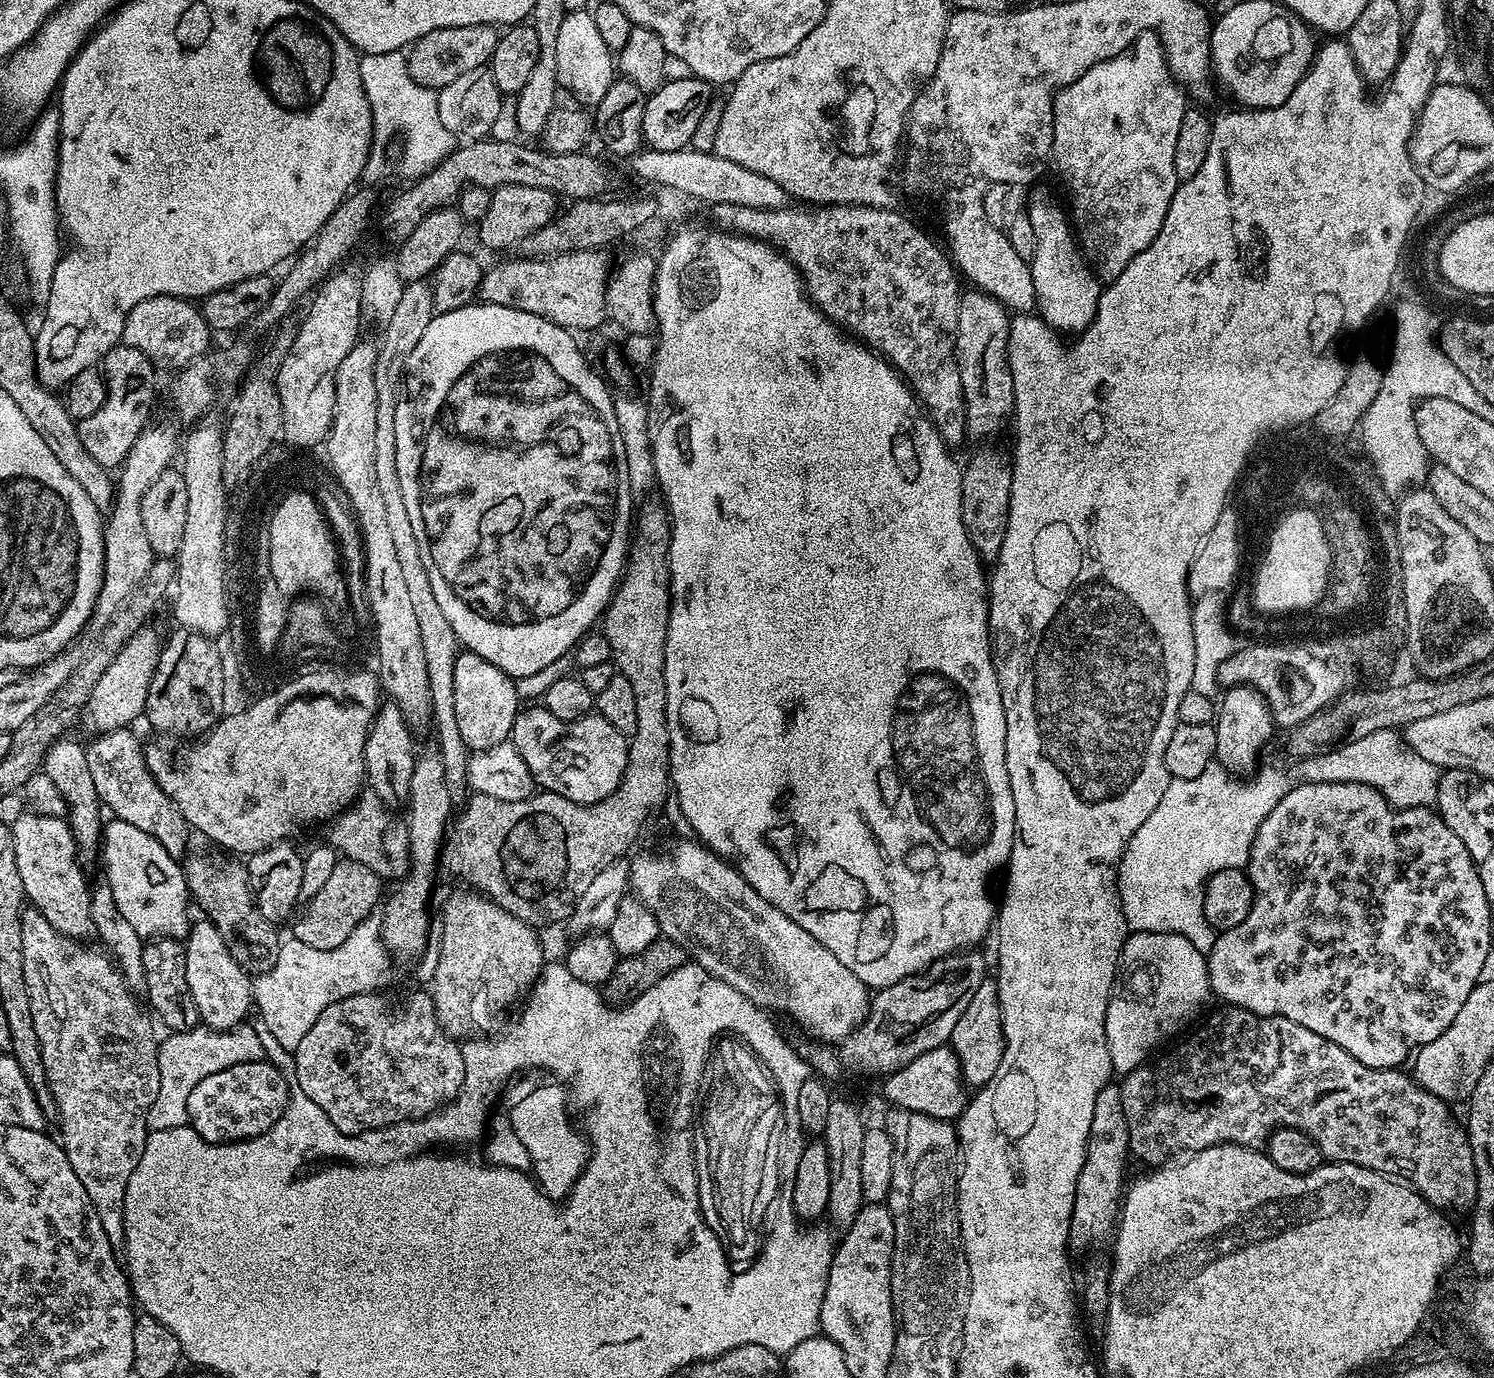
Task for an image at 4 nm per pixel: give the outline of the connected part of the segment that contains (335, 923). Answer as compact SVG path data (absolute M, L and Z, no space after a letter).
M344 858L334 866L334 871L330 873L330 878L326 882L326 886L322 886L322 890L318 890L318 894L314 894L314 898L307 901L304 913L299 913L300 921L293 926L291 935L295 939L306 942L306 946L314 946L314 950L334 950L334 946L342 946L342 942L346 942L346 938L350 938L358 925L360 925L367 916L373 915L377 911L380 900L380 884L381 877L375 876L369 868L362 866L358 862Z

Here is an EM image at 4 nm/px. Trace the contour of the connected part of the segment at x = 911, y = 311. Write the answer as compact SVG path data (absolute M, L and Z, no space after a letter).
M712 204L712 216L717 220L719 227L731 230L741 236L751 236L753 240L767 240L774 248L779 248L785 256L791 260L797 272L800 274L802 287L809 300L824 313L826 319L831 320L843 331L851 334L855 339L865 343L873 352L884 357L897 372L904 378L905 384L911 388L916 399L920 401L927 417L940 432L940 437L949 446L960 444L966 440L964 430L964 399L962 398L962 384L956 370L956 327L958 326L958 310L962 295L961 281L958 279L957 269L953 261L915 224L907 220L902 213L892 208L867 208L866 206L854 206L853 204L833 204L831 206L787 206L780 209L751 209L750 206L732 204Z

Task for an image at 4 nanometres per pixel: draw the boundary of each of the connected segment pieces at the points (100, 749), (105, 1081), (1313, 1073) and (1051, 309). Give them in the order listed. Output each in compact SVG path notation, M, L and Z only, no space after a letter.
M119 728L116 731L99 733L92 738L91 744L86 749L86 760L88 760L89 771L93 777L94 788L98 792L101 803L112 812L110 813L115 819L130 822L138 830L145 831L146 834L154 837L156 841L166 850L167 853L177 858L185 855L185 848L188 844L188 835L190 829L185 819L182 818L181 812L174 806L173 800L165 794L158 786L155 778L150 774L145 764L144 746L140 744L133 729Z
M25 907L24 911L20 913L20 922L22 924L22 974L26 978L26 994L30 994L30 1014L34 1014L34 1030L38 1034L38 1046L42 1050L42 1066L46 1070L48 1085L50 1086L52 1097L56 1103L56 1116L58 1117L58 1121L60 1120L60 1133L58 1133L58 1136L63 1143L66 1158L70 1158L70 1166L74 1166L74 1174L78 1174L78 1182L82 1182L82 1186L86 1186L86 1194L90 1194L90 1202L94 1202L94 1206L98 1210L98 1218L102 1218L102 1230L106 1230L106 1238L110 1238L110 1242L112 1243L113 1248L120 1250L124 1247L124 1199L126 1198L126 1186L130 1182L130 1174L134 1174L134 1166L138 1166L138 1158L142 1158L142 1150L146 1146L146 1138L149 1134L149 1129L147 1126L147 1114L149 1113L151 1106L153 1106L154 1100L158 1097L159 1043L158 1037L156 1038L155 1034L152 1033L152 1024L154 1025L154 1020L151 1015L148 1015L148 1017L144 1014L145 1009L142 1007L142 1004L142 1009L140 1009L140 1004L138 1001L136 1001L137 993L128 987L128 984L124 980L124 975L121 974L116 961L108 955L107 951L101 950L99 947L96 947L97 949L87 948L89 946L87 943L78 940L64 942L64 937L58 940L58 942L60 942L60 946L58 946L58 948L54 948L54 942L56 942L56 940L54 940L54 926L50 926L50 922L46 922L46 918L42 918L40 911L34 907Z
M1220 1006L1217 1012L1211 1012L1209 1011L1203 1017L1204 1024L1197 1023L1183 1037L1185 1040L1177 1048L1170 1049L1165 1056L1157 1055L1155 1058L1149 1059L1123 1077L1124 1084L1119 1085L1120 1097L1122 1098L1122 1110L1126 1110L1126 1122L1130 1130L1128 1146L1135 1159L1137 1156L1138 1159L1152 1164L1148 1166L1160 1166L1181 1154L1201 1152L1203 1148L1209 1148L1215 1144L1240 1144L1244 1148L1259 1149L1275 1128L1297 1128L1306 1133L1319 1146L1320 1155L1325 1161L1357 1164L1375 1172L1383 1172L1393 1178L1399 1178L1401 1181L1411 1184L1429 1204L1433 1204L1434 1207L1441 1210L1449 1210L1448 1208L1468 1210L1473 1207L1476 1192L1474 1159L1465 1129L1459 1123L1456 1125L1452 1121L1452 1116L1448 1113L1449 1105L1420 1087L1407 1071L1404 1073L1404 1070L1394 1068L1366 1066L1362 1062L1358 1062L1358 1058L1346 1054L1346 1050L1342 1050L1342 1046L1334 1046L1334 1042L1322 1038L1322 1034L1314 1034L1314 1030L1306 1030L1306 1026L1298 1026L1298 1022L1290 1022L1290 1018L1259 1016L1245 1008L1231 1006Z
M1040 188L1029 195L1026 200L1026 215L1030 218L1030 226L1034 226L1034 235L1038 238L1038 246L1034 249L1032 277L1034 278L1034 294L1036 295L1035 311L1047 324L1061 334L1079 334L1090 324L1098 310L1098 302L1102 291L1101 281L1090 267L1075 235L1069 213L1047 192Z

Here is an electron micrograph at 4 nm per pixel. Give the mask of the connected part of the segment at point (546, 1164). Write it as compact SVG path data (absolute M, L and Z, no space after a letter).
M553 1083L550 1090L548 1086L538 1088L536 1096L526 1098L514 1112L514 1126L520 1138L526 1142L540 1140L540 1145L534 1148L534 1178L542 1178L546 1190L554 1196L564 1194L566 1188L570 1188L570 1182L572 1180L577 1182L577 1178L583 1172L583 1169L578 1166L577 1168L564 1168L564 1136L571 1134L572 1124L574 1128L573 1119L564 1116L566 1102L568 1102L568 1090L560 1090L559 1086Z

